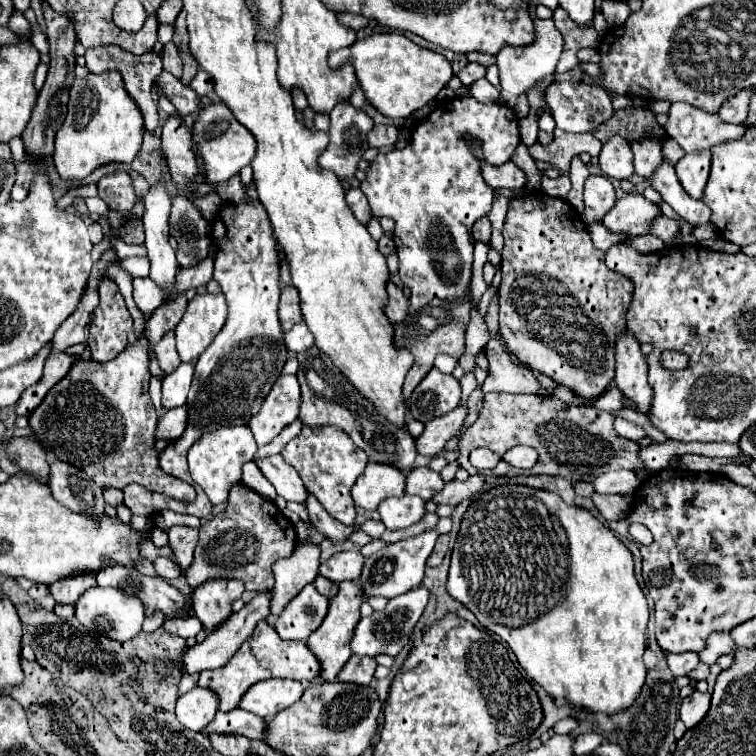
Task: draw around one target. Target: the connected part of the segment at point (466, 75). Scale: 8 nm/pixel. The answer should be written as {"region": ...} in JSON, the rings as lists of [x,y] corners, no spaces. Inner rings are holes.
{"region":[[[469,62],[457,76],[459,76],[459,80],[465,84],[465,86],[471,86],[473,82],[477,82],[479,78],[483,78],[485,76],[485,66],[481,66],[481,64],[475,64],[475,62]]]}

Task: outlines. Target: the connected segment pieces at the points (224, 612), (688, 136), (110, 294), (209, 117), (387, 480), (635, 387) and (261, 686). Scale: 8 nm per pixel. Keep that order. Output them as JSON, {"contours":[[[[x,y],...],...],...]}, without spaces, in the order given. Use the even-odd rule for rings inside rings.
{"contours":[[[[237,580],[205,582],[205,586],[193,590],[193,614],[207,632],[213,632],[231,616],[231,604],[239,600],[243,592],[243,582]]],[[[673,102],[669,110],[669,122],[665,132],[673,138],[685,152],[709,150],[727,140],[737,140],[745,134],[745,126],[735,126],[721,122],[715,114],[701,112],[689,104]]],[[[99,280],[99,306],[89,324],[87,346],[93,360],[113,360],[127,348],[127,336],[133,330],[133,318],[125,306],[123,294],[115,282]]],[[[223,102],[207,104],[201,108],[195,124],[193,124],[193,150],[203,160],[203,182],[225,182],[231,176],[239,174],[239,170],[251,164],[255,156],[253,134],[229,114],[229,108]]],[[[367,462],[365,472],[351,488],[355,506],[363,510],[377,510],[379,502],[389,496],[401,496],[403,492],[405,474],[401,474],[401,470],[391,470],[391,466],[377,466],[377,462]]],[[[627,330],[617,336],[615,362],[615,386],[637,404],[639,412],[647,414],[649,400],[653,398],[647,382],[647,362],[639,350],[637,338]]],[[[261,680],[247,690],[239,708],[259,716],[273,718],[277,712],[295,704],[303,694],[303,684],[297,680]]]]}

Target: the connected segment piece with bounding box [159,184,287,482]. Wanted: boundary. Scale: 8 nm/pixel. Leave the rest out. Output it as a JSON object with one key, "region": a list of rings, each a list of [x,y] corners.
{"region":[[[249,184],[245,186],[247,194],[251,196],[253,202],[249,204],[229,204],[223,206],[221,212],[217,214],[217,220],[213,222],[213,242],[217,244],[217,254],[215,254],[215,280],[221,284],[221,290],[227,298],[229,306],[229,316],[223,326],[223,330],[217,334],[217,338],[211,342],[211,346],[201,354],[201,358],[195,364],[195,376],[193,384],[187,396],[187,428],[177,438],[173,444],[169,444],[161,454],[159,454],[159,464],[165,472],[183,478],[191,482],[191,474],[187,468],[187,452],[189,448],[205,434],[213,432],[221,426],[241,426],[247,424],[253,414],[261,408],[261,402],[269,394],[273,382],[281,376],[283,364],[287,360],[287,346],[283,342],[283,332],[279,326],[277,318],[277,304],[279,304],[279,254],[275,246],[275,236],[269,226],[269,218],[255,194],[255,186]]]}

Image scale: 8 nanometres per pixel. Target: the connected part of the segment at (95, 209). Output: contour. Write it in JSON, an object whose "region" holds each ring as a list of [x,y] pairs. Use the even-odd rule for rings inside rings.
{"region":[[[85,198],[85,202],[87,202],[87,208],[89,208],[89,212],[91,212],[91,214],[105,216],[105,214],[107,214],[107,210],[109,210],[101,198]]]}

